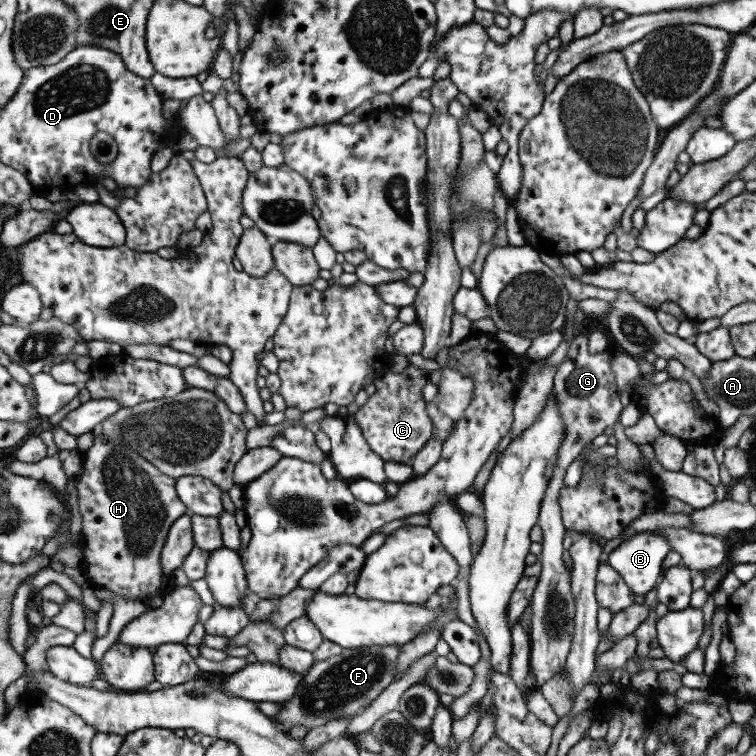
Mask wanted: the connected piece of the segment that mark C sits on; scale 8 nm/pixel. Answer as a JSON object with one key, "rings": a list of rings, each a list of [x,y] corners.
{"rings":[[[411,364],[399,374],[388,370],[375,378],[372,382],[375,393],[351,415],[369,449],[381,460],[409,465],[413,456],[434,436],[434,426],[425,412],[426,403],[422,398],[428,378],[428,372]]]}

